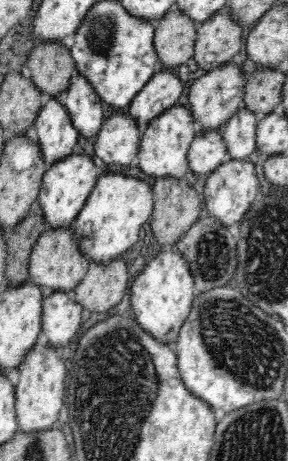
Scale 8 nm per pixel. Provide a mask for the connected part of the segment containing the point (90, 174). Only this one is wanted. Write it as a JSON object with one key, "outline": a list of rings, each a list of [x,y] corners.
{"outline":[[[73,153],[54,163],[51,169],[44,173],[37,202],[39,202],[43,222],[49,224],[49,229],[58,230],[73,225],[87,199],[91,196],[98,180],[98,172],[95,163],[87,155]]]}

